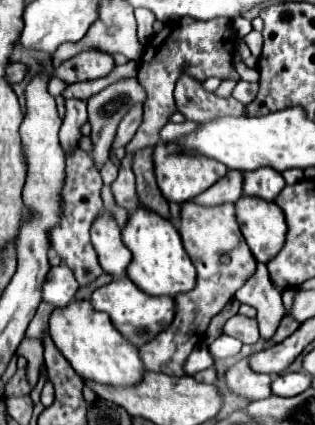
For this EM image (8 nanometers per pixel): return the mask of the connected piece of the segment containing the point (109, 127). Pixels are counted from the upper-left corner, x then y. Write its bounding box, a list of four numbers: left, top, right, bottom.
[87,78,147,168]

